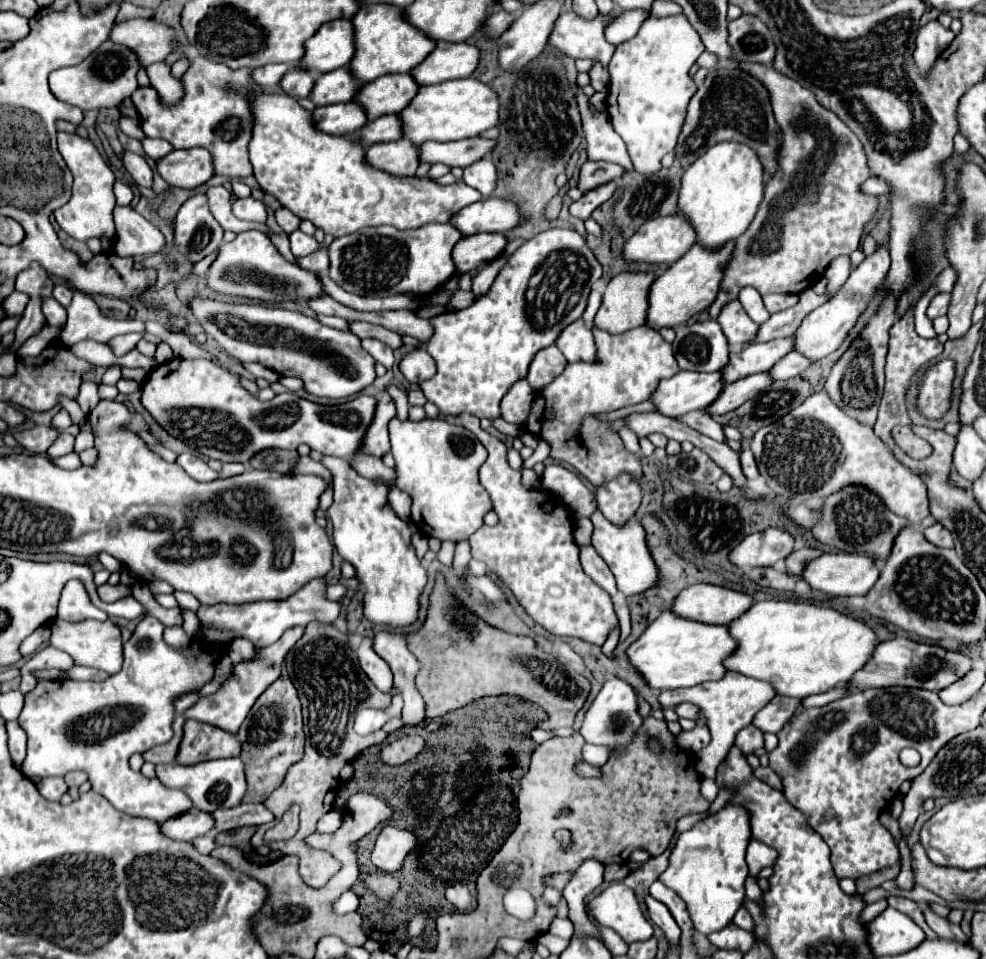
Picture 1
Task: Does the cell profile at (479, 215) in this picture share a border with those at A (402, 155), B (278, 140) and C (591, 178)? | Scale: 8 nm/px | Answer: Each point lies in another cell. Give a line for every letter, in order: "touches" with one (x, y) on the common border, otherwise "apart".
A: apart
B: touches (462, 208)
C: apart

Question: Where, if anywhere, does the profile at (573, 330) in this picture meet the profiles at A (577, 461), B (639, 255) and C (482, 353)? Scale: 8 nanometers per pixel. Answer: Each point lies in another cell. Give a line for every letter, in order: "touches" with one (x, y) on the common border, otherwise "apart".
A: touches (595, 352)
B: apart
C: touches (564, 328)

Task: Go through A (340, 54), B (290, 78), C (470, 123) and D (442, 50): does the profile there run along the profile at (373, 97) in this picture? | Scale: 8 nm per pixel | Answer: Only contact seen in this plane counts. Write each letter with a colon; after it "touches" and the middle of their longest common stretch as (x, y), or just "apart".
A: apart
B: apart
C: touches (409, 101)
D: touches (413, 78)

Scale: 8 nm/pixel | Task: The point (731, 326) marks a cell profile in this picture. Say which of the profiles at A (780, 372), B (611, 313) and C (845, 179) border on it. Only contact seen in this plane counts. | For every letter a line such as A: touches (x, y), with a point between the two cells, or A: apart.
A: apart
B: apart
C: touches (724, 306)

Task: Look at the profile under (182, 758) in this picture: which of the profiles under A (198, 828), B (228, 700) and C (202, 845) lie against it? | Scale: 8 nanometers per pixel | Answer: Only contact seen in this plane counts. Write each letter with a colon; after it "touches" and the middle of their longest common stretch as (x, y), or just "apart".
A: apart
B: touches (212, 725)
C: apart

